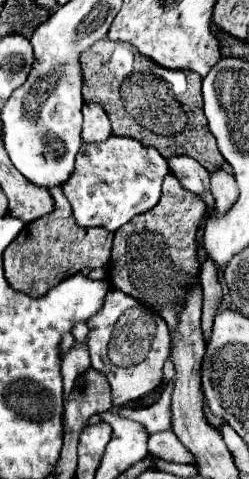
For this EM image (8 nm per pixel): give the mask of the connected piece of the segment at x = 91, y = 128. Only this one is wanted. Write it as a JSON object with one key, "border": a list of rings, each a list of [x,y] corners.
{"border":[[[84,103],[82,115],[84,115],[84,127],[82,127],[84,143],[100,143],[106,141],[108,135],[112,135],[110,119],[100,103]]]}

